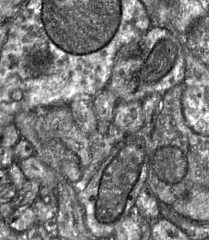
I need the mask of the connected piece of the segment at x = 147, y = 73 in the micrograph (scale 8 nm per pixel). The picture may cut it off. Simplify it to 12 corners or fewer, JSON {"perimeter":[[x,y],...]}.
{"perimeter":[[152,25],[117,52],[118,101],[163,94],[185,78],[186,48]]}

